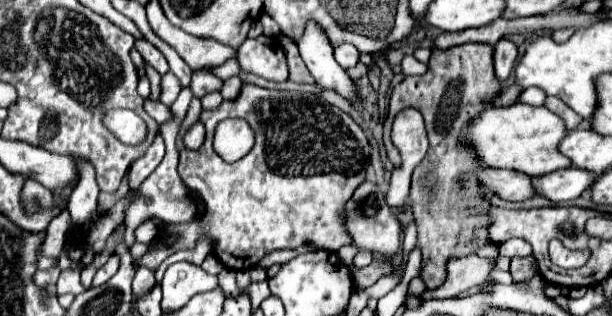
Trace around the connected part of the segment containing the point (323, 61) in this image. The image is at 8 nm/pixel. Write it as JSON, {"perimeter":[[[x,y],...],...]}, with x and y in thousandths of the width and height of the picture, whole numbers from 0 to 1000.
{"perimeter":[[[516,63],[500,70],[497,108],[487,120],[487,152],[500,215],[507,222],[520,272],[526,272],[529,285],[542,285],[572,323],[585,316],[578,259],[569,247],[565,222],[549,196],[539,120]]]}

